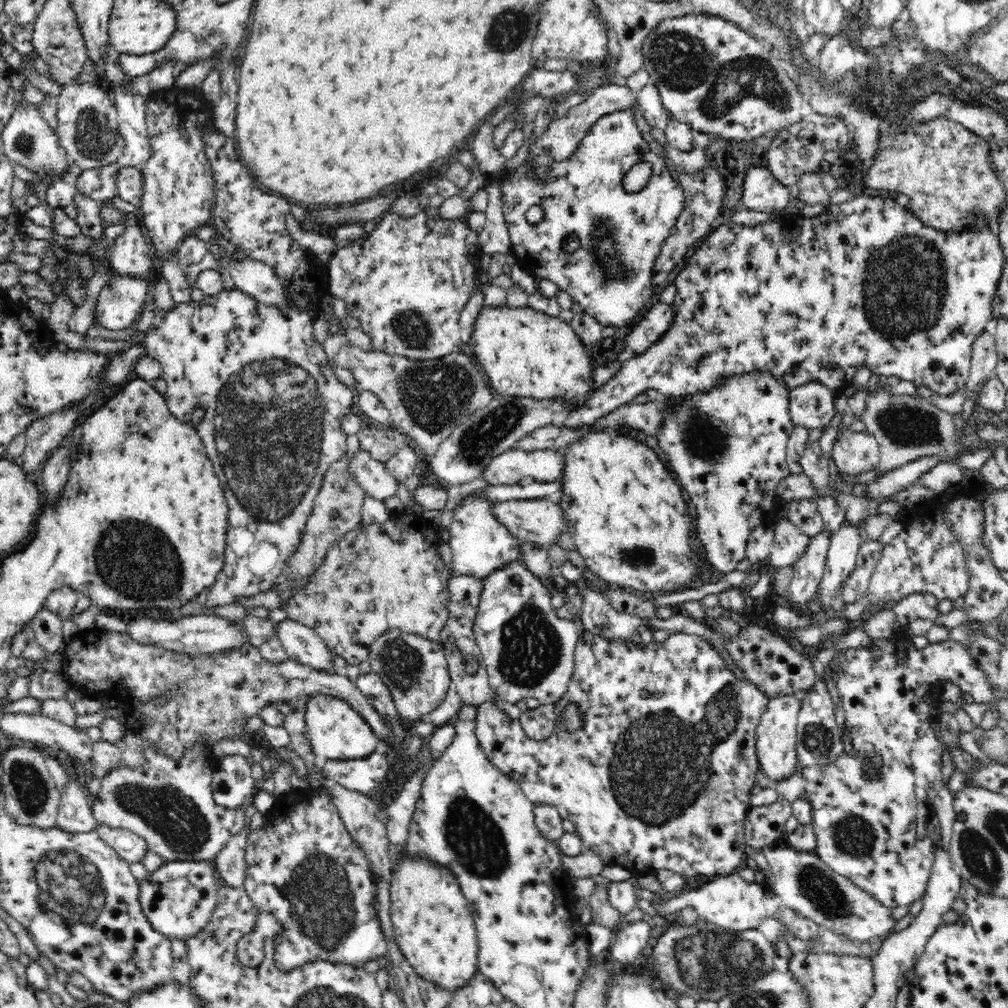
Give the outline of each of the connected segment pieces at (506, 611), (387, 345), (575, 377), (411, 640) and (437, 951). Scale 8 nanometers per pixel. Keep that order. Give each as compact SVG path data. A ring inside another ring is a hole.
M512 562L483 579L474 633L490 685L498 692L500 700L516 704L531 696L537 698L540 705L558 702L568 690L573 676L576 643L584 631L580 621L567 622L557 616L556 609L551 604L550 592L542 584L542 579L518 562Z
M468 208L462 216L456 219L441 218L439 216L430 218L426 215L424 210L420 209L418 214L406 218L402 214L396 214L394 211L385 212L379 219L369 225L367 233L362 235L358 239L351 240L350 244L342 244L332 259L325 265L325 274L327 278L325 280L325 290L338 296L339 299L345 302L345 308L349 312L349 316L353 316L360 324L361 330L368 334L370 342L374 349L386 351L388 354L399 354L406 358L414 360L434 360L436 358L442 358L447 354L452 354L458 351L460 346L460 312L466 308L466 304L470 302L472 294L476 292L476 286L478 286L478 277L480 273L480 260L482 260L483 251L478 239L478 232L474 232L470 226L468 226L468 216L474 212L474 208Z
M505 305L495 308L482 308L474 320L471 332L473 356L491 387L506 397L530 398L534 401L561 401L570 405L570 411L585 404L595 391L594 370L596 362L592 360L588 346L582 342L577 331L557 316L548 316L536 312L529 306L511 309Z
M391 629L373 642L369 647L368 662L372 673L376 673L389 688L402 724L413 725L421 720L426 721L445 701L446 694L452 687L446 652L443 651L442 644L404 633L399 629Z
M402 851L400 856L393 868L389 888L394 938L419 978L454 994L468 986L474 974L478 972L478 939L471 906L462 894L460 885L448 871L439 869L428 861L407 857L405 851Z

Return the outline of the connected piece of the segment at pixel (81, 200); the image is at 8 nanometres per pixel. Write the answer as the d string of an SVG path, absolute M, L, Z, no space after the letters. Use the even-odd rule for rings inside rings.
M75 190L73 205L76 207L75 221L80 224L80 230L84 236L94 239L102 239L102 233L106 225L99 215L99 202L92 196L82 194L80 190Z

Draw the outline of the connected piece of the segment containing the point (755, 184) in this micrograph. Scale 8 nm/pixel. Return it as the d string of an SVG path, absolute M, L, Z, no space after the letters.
M750 168L743 186L741 202L748 209L771 214L774 210L782 211L794 201L788 188L768 168Z

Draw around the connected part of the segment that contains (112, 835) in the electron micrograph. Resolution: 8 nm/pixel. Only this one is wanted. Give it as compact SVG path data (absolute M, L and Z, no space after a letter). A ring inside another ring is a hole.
M98 822L95 831L129 864L142 862L148 852L146 841L131 830L112 828L108 824Z

